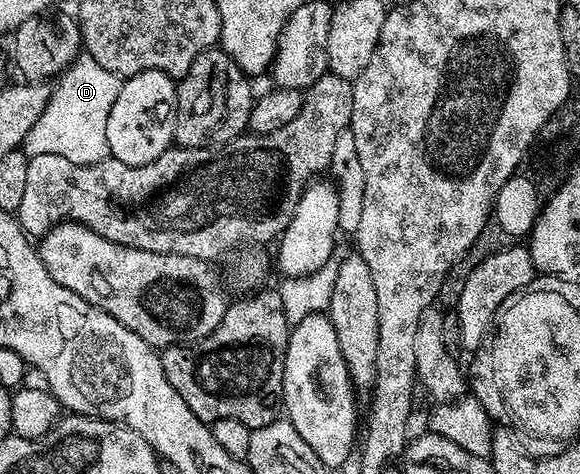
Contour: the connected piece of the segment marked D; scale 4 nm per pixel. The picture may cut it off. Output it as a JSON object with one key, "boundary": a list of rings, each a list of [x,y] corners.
{"boundary":[[[82,52],[69,68],[56,78],[49,94],[47,107],[31,127],[23,149],[29,157],[35,155],[63,155],[71,163],[94,165],[110,160],[107,143],[107,115],[119,99],[122,77],[107,67],[99,67],[91,55]]]}

